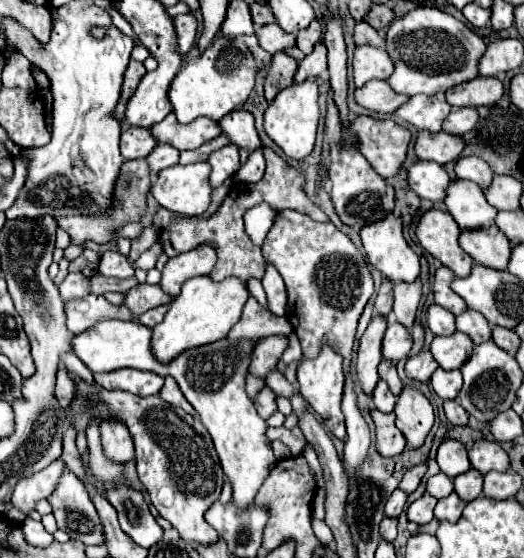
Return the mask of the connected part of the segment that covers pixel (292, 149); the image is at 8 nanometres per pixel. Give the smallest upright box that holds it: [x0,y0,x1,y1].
[265,81,319,159]

